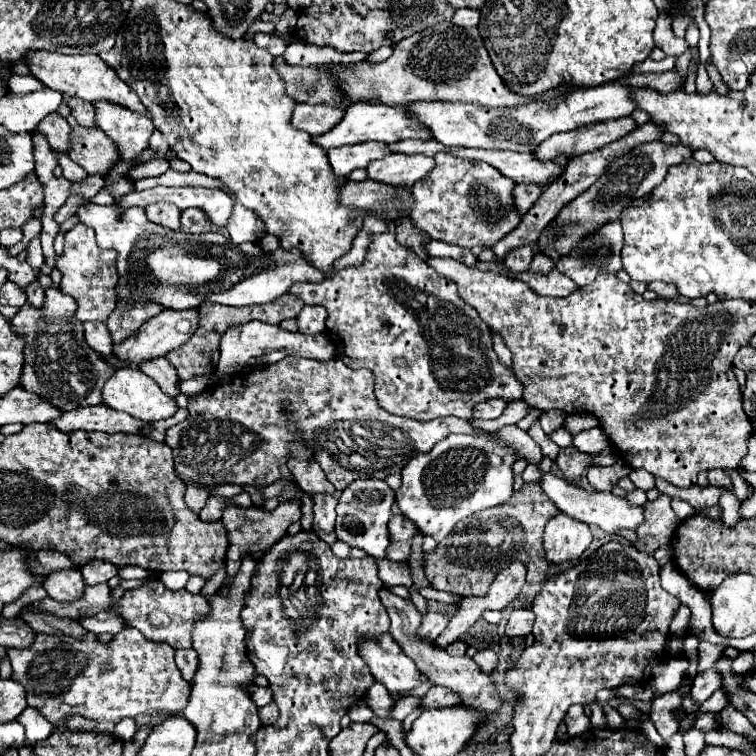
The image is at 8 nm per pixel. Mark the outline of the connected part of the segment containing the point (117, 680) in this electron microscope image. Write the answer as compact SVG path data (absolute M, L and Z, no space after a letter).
M136 628L122 630L106 644L100 642L94 634L88 634L82 640L76 640L72 636L38 634L30 648L24 648L24 650L10 648L6 650L6 654L14 668L12 678L24 684L26 688L28 706L38 708L50 722L58 726L62 724L62 718L66 714L80 714L88 720L94 720L100 732L112 734L114 726L124 718L134 720L136 716L142 716L142 714L154 716L154 714L182 712L190 698L190 686L186 686L186 680L182 678L182 672L174 662L174 648L166 642L148 640Z

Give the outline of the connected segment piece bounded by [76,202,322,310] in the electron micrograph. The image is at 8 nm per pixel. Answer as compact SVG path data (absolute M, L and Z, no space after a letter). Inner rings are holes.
M88 202L76 214L80 222L94 228L100 248L118 252L116 294L122 302L148 302L154 286L152 280L158 280L158 304L174 310L198 308L206 300L228 306L266 304L288 292L294 282L322 280L322 274L306 264L298 250L276 250L272 256L266 256L258 244L248 242L240 246L220 232L184 234L178 230L162 230L162 226L154 226L154 222L146 218L144 208L140 206L122 208L118 204L96 206ZM224 276L226 292L216 292L222 290L220 284Z

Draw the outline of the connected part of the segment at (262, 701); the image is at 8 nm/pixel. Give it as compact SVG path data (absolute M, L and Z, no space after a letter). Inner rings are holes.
M256 684L250 686L250 696L252 696L252 700L254 700L254 704L258 708L262 708L262 706L266 706L266 704L272 702L272 690L270 688L260 688Z

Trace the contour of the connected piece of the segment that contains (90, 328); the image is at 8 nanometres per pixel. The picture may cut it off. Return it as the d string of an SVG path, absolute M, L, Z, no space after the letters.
M84 322L84 338L86 338L86 344L98 354L104 356L112 352L112 338L104 322Z

